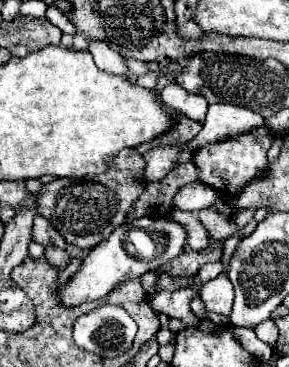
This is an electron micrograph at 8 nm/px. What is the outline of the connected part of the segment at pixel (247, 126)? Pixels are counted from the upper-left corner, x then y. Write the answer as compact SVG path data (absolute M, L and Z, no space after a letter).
M211 104L203 130L191 140L191 144L185 146L183 152L179 152L177 164L187 162L191 154L207 142L219 142L229 136L237 136L239 132L251 132L259 126L263 126L263 118L249 108L239 108L231 104Z

